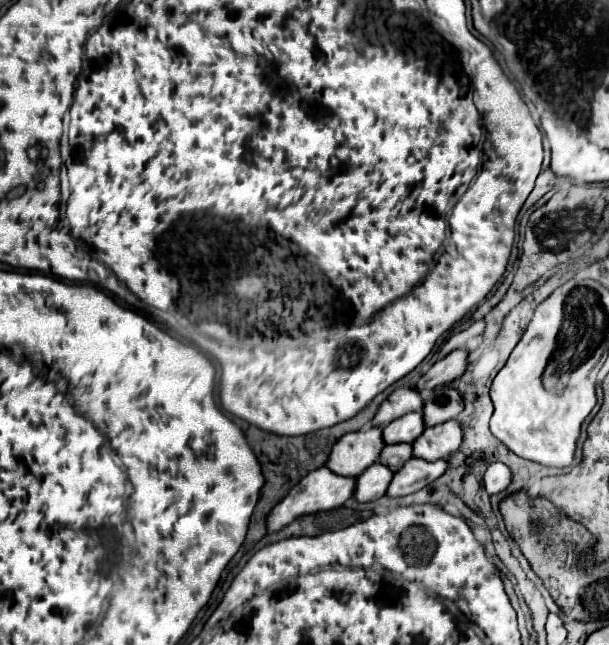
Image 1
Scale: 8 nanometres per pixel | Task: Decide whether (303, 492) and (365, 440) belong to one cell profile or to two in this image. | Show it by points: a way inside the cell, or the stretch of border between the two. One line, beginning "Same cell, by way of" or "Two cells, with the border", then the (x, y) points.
Two cells, with the border (325, 466), (327, 466), (327, 468), (329, 468), (329, 470), (331, 470), (331, 472), (334, 472), (337, 476), (351, 477), (356, 479)

